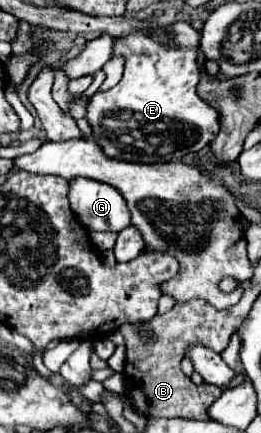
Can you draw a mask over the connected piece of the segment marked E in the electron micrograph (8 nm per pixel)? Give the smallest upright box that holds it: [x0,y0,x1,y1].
[87,22,219,162]

